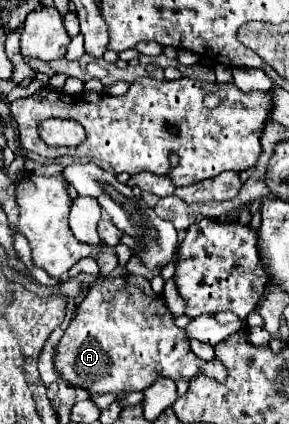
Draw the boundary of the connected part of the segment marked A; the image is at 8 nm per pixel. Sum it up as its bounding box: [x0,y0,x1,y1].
[54,274,226,394]

